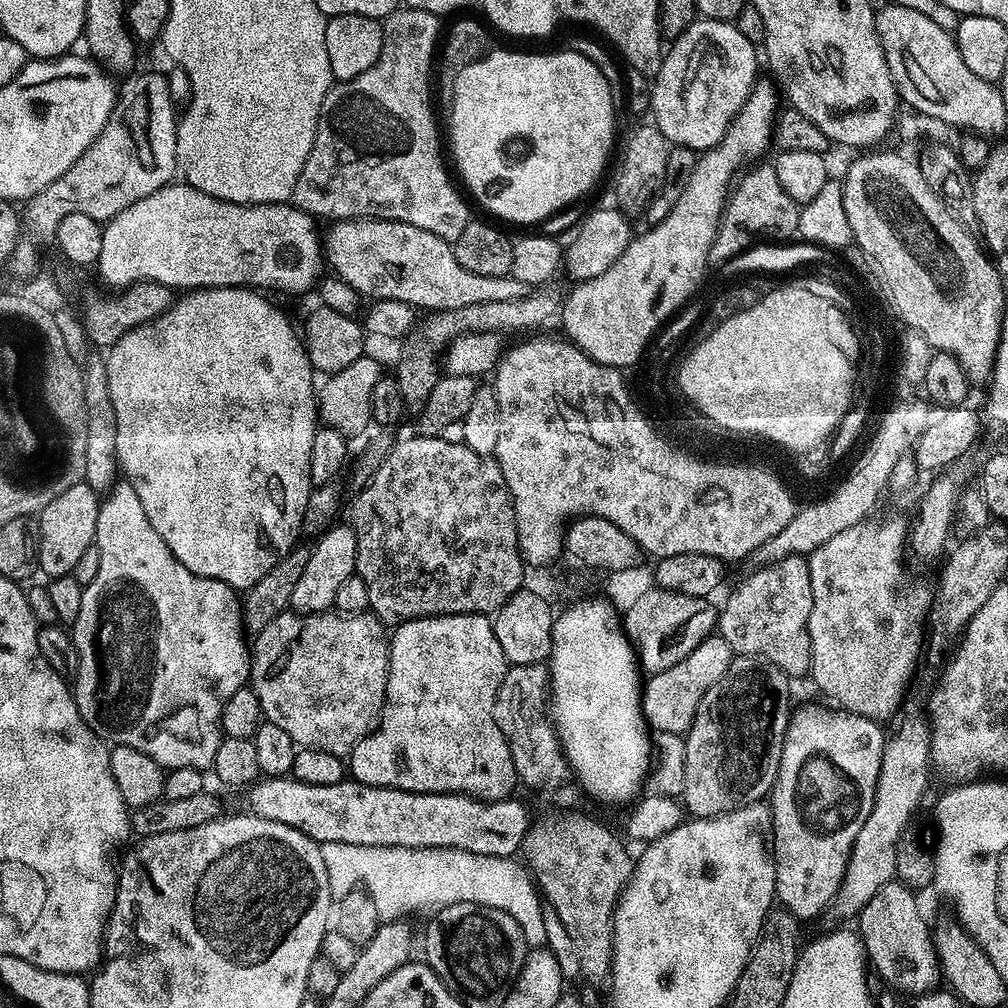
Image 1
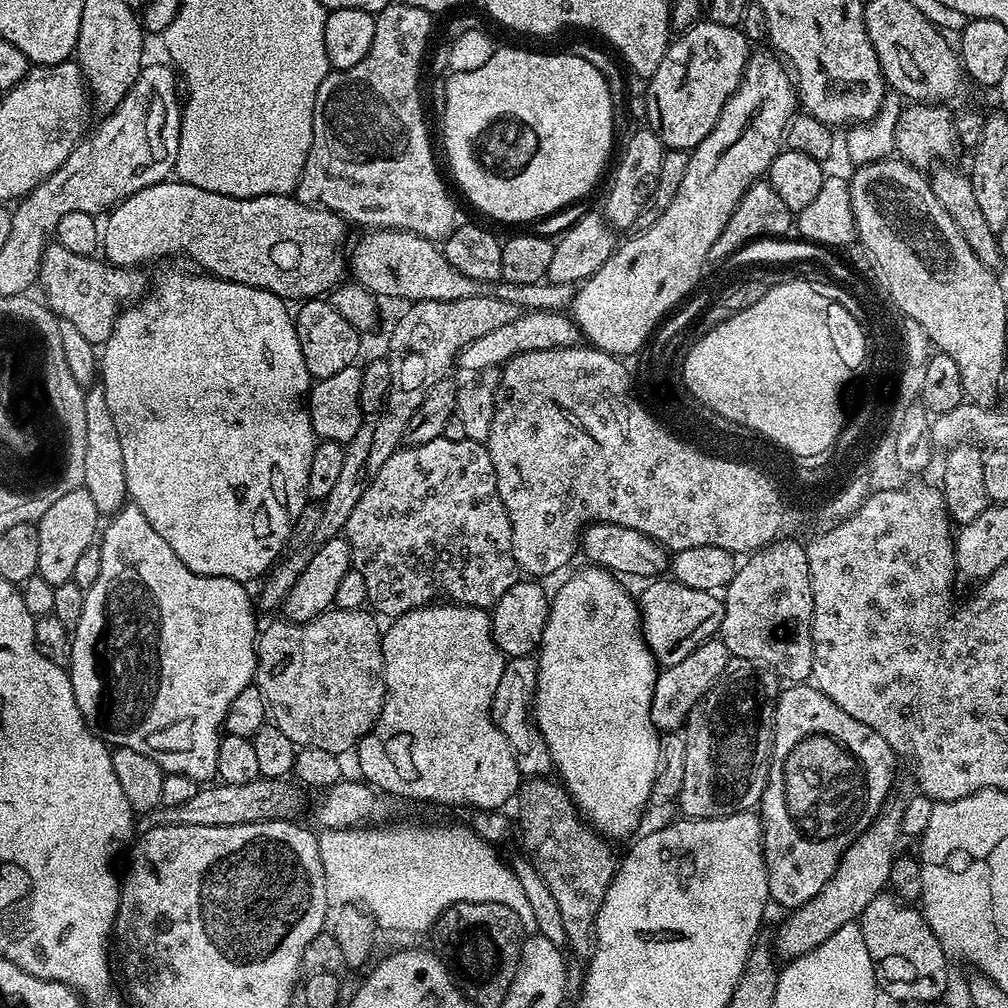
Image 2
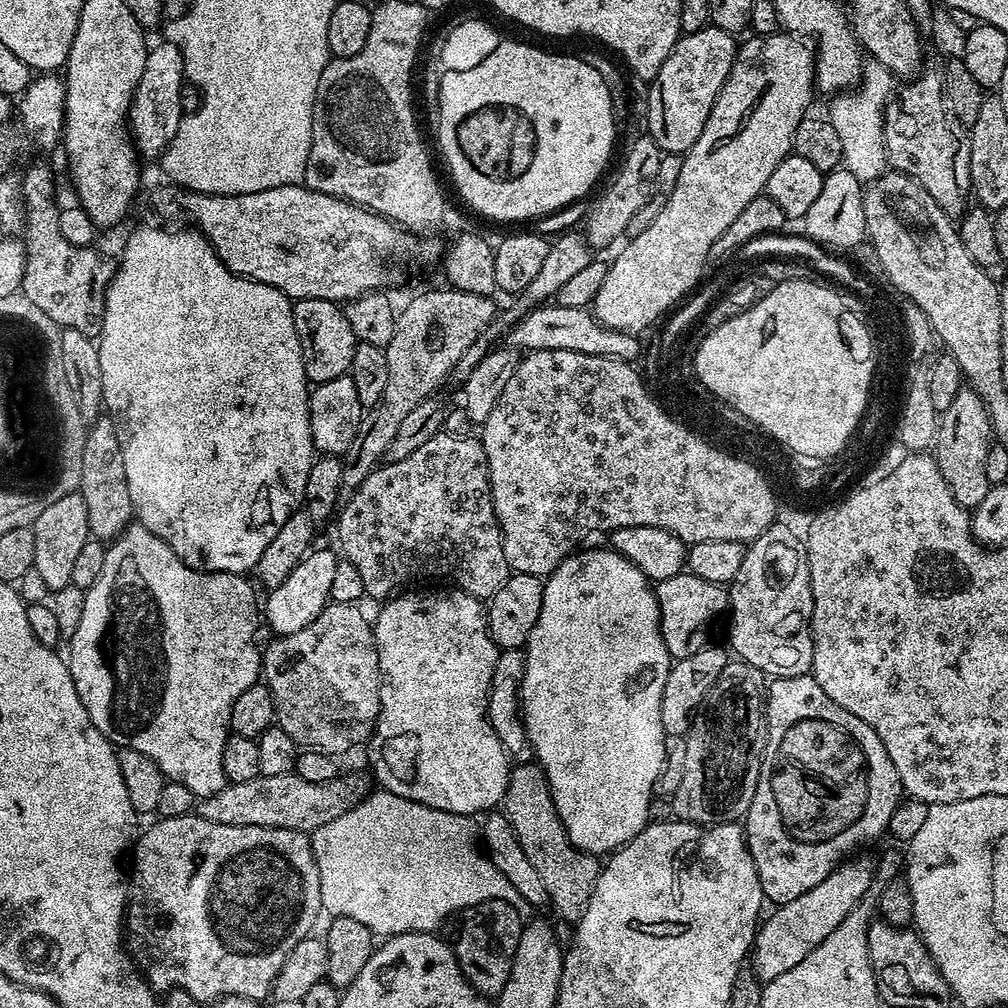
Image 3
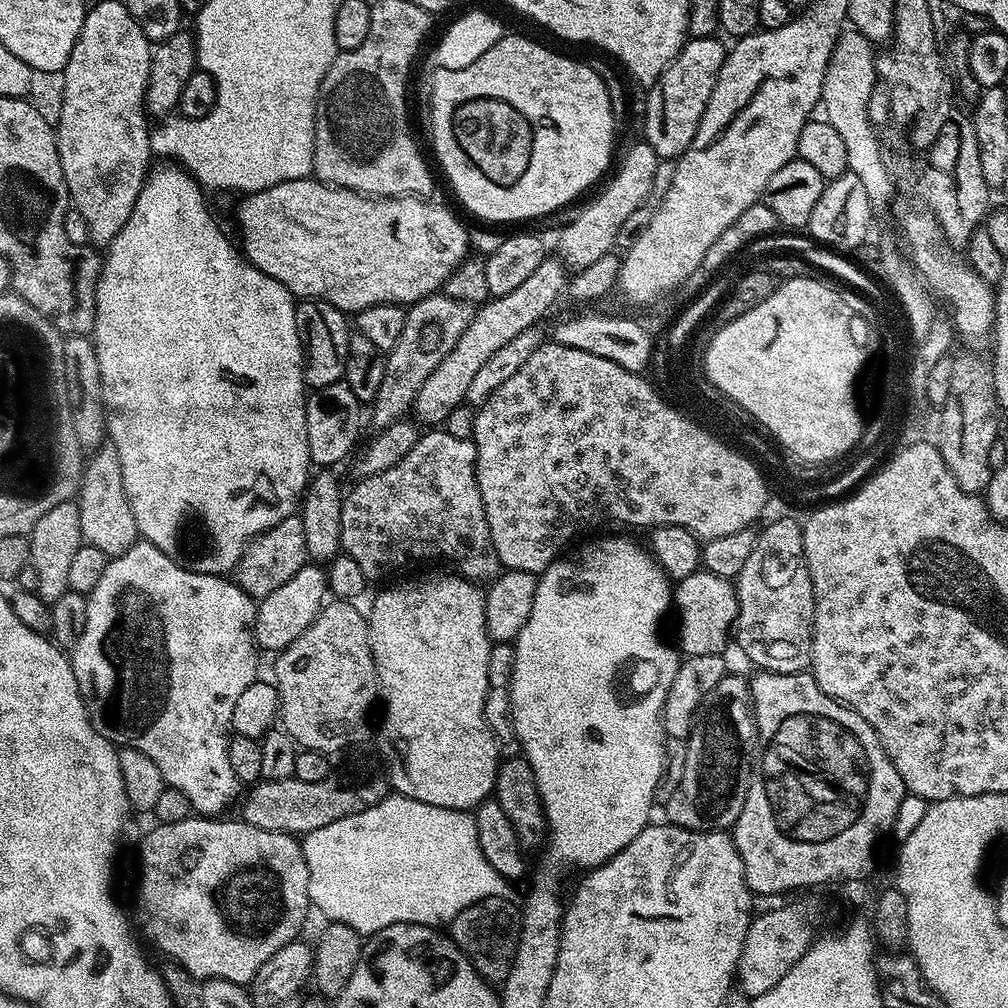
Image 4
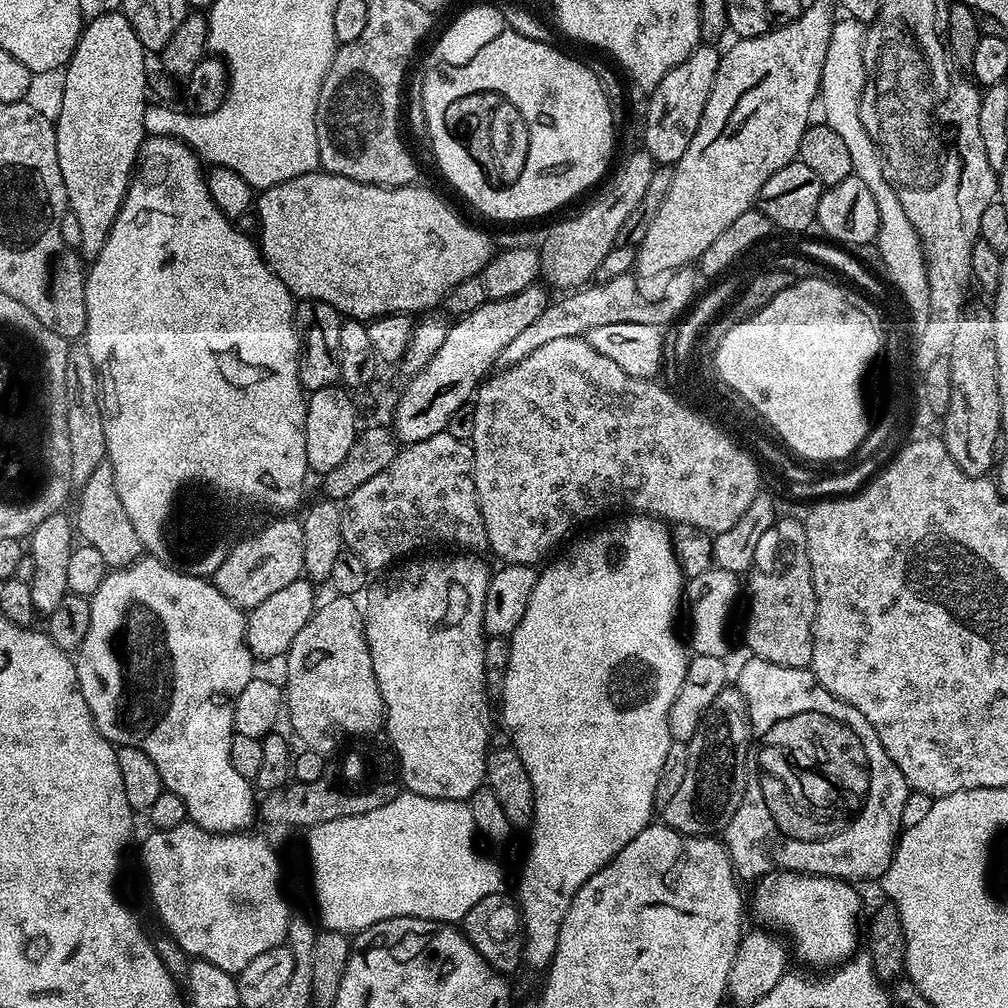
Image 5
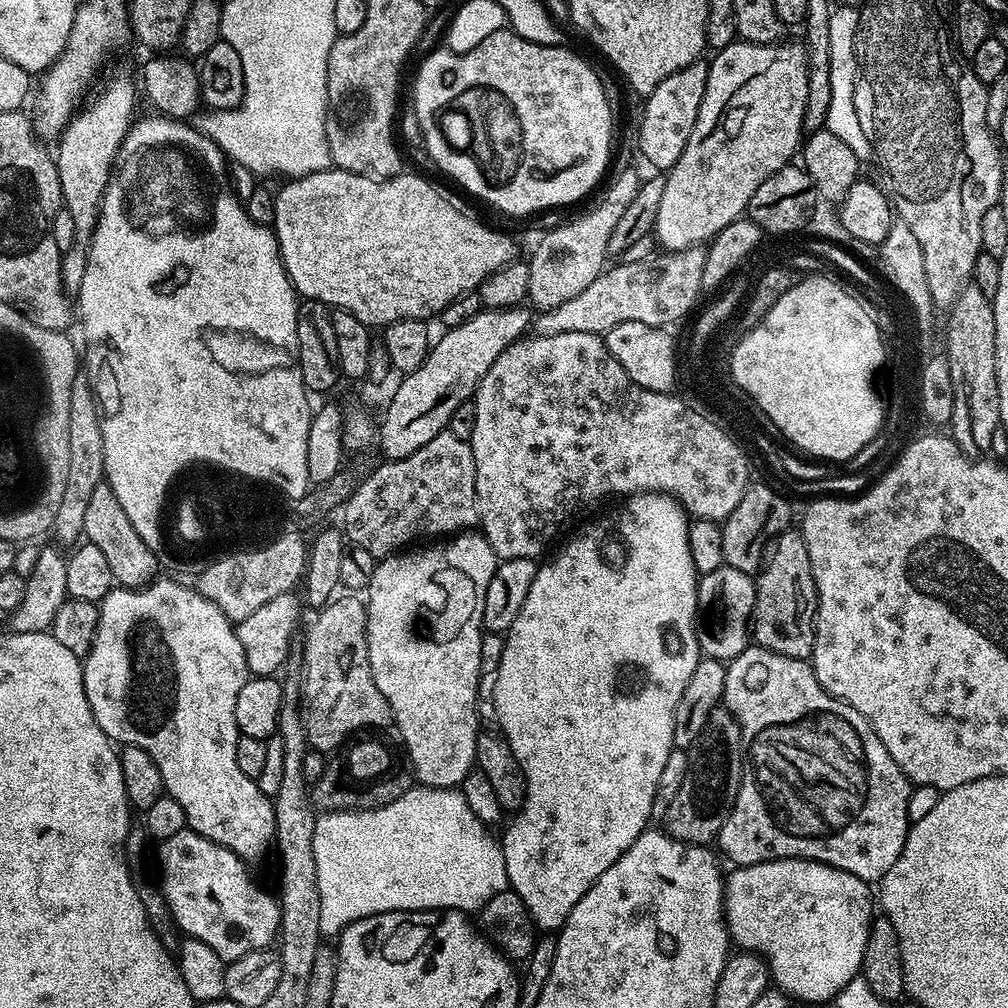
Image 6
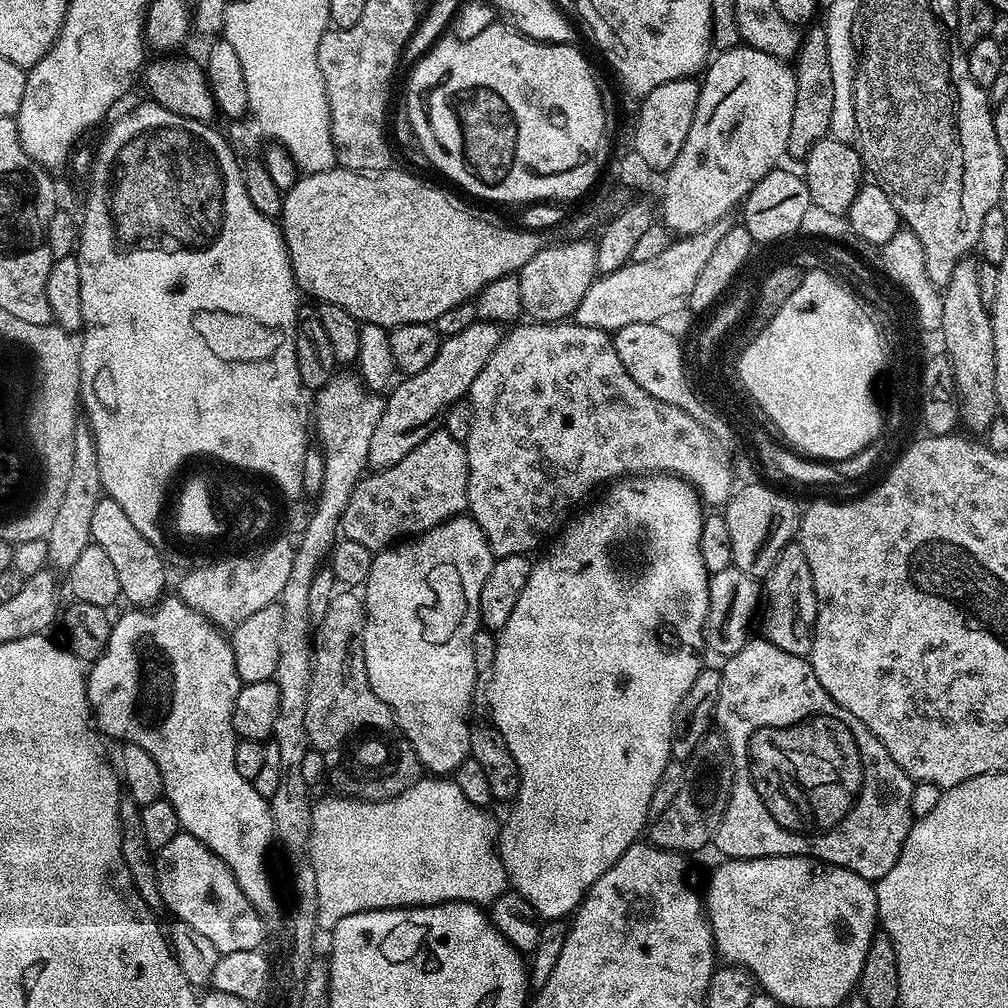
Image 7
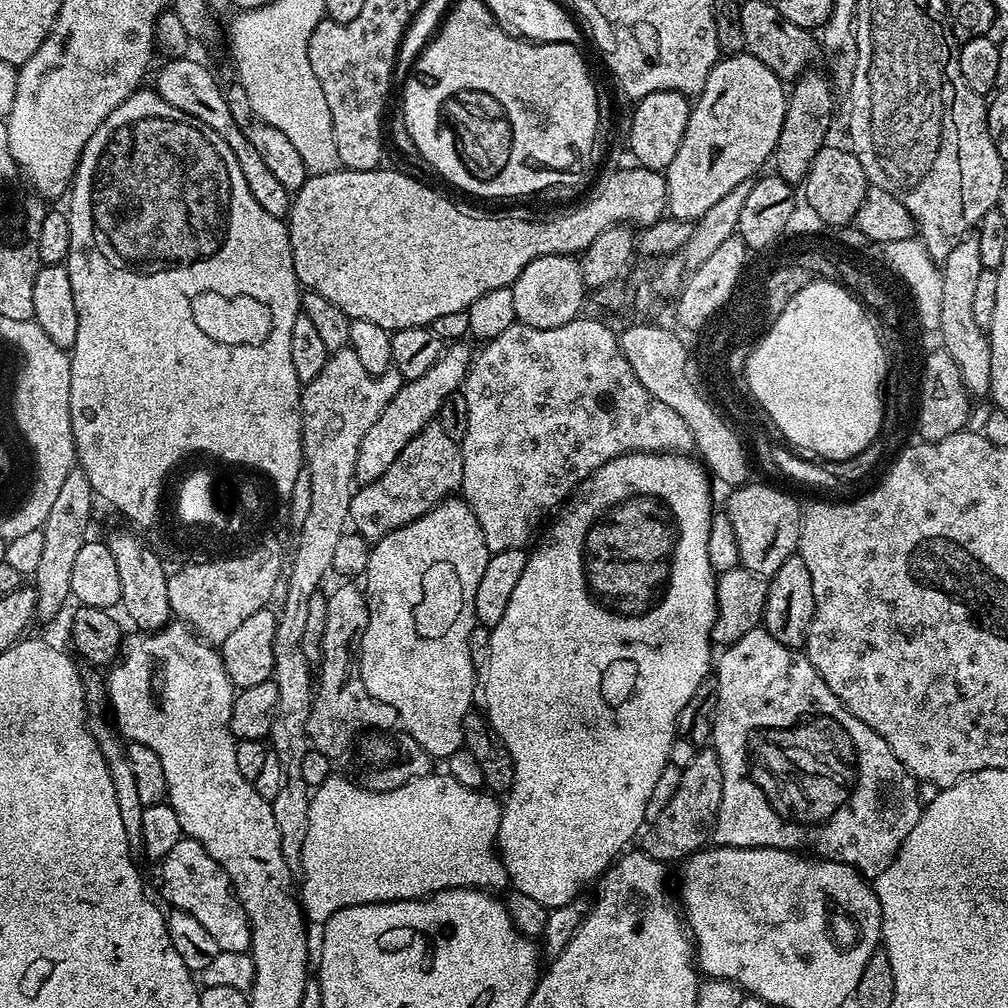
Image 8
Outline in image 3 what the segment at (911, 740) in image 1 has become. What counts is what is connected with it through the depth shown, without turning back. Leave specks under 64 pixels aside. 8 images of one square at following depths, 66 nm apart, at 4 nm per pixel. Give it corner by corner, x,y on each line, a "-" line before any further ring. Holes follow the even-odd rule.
856,859
845,860
825,880
818,882
818,886
806,890
806,894
798,894
794,902
781,904
772,910
776,912
770,913
769,916
767,913
763,917
750,949
750,968
755,972
757,980
767,982
778,978
786,970
793,969
802,958
824,942
850,914
850,910
858,905
859,899
870,885
874,864
871,859
869,861

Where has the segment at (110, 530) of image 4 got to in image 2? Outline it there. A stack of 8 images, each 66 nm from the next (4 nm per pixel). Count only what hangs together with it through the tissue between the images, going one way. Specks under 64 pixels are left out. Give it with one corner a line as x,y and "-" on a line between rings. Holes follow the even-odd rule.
96,382
84,393
84,413
86,414
86,459
85,482
83,488
90,494
94,506
101,517
111,518
128,500
126,486
126,466
122,462
122,438
114,423
114,414
106,403
103,383

